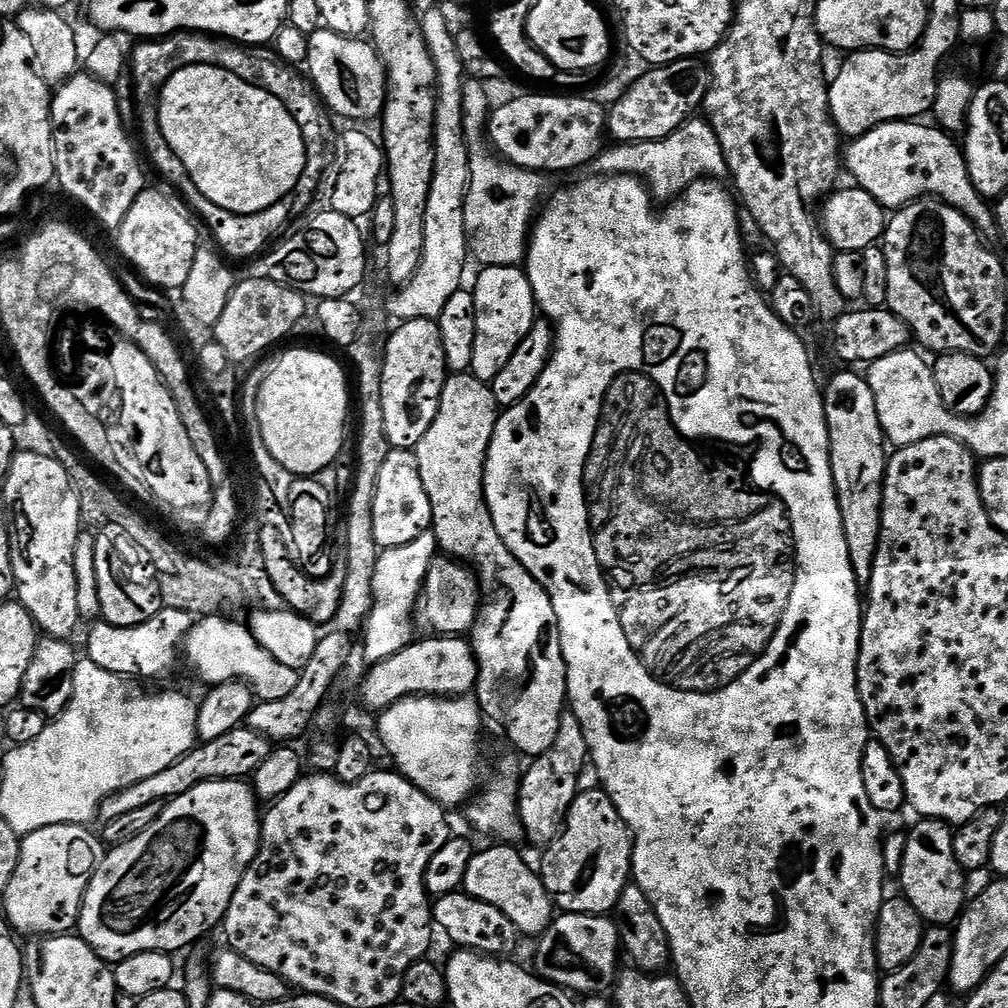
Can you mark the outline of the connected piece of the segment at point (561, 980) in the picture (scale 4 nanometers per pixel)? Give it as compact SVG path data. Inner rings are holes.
M560 912L539 937L536 948L535 971L541 980L555 984L569 993L581 992L581 997L592 998L611 989L621 967L622 945L620 930L611 915L591 916L577 912ZM560 964L564 968L560 968Z

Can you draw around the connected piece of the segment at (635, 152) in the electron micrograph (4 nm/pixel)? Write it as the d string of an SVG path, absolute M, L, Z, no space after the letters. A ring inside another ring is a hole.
M704 118L687 120L678 130L666 138L641 144L616 144L601 151L594 161L594 168L600 174L634 176L646 185L653 201L671 202L685 187L705 178L724 176L724 155L714 130Z

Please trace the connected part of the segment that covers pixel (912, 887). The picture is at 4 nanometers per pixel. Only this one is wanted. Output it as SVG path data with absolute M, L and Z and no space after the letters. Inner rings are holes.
M921 819L920 824L907 833L908 841L902 858L898 879L904 889L902 895L910 901L914 910L928 926L952 926L959 921L965 907L964 879L966 873L960 867L958 858L954 858L952 845L953 829L943 820Z

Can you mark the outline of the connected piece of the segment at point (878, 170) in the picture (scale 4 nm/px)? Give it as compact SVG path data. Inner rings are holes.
M912 120L890 121L888 124L878 125L868 133L853 139L850 146L852 149L845 151L842 156L843 163L852 171L855 183L862 190L866 190L876 199L885 210L899 210L907 204L915 204L917 200L924 197L935 198L945 204L956 208L961 212L981 237L990 238L996 236L996 223L992 217L989 201L981 196L972 180L969 178L968 167L964 162L962 148L956 144L948 132L938 126L927 128L924 122L913 122Z

